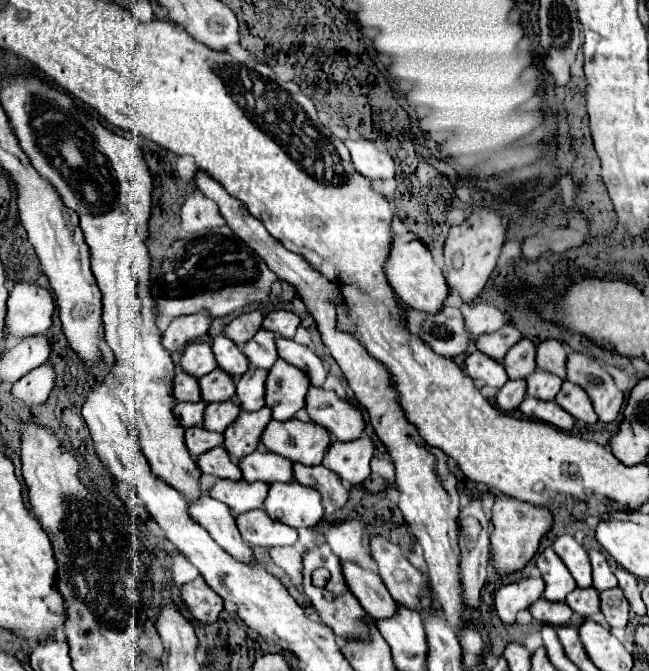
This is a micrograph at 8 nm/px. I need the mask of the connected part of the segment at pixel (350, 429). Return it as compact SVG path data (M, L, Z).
M309 388L305 402L311 422L327 428L327 432L339 442L351 442L365 430L361 410L351 402L343 402L335 392Z

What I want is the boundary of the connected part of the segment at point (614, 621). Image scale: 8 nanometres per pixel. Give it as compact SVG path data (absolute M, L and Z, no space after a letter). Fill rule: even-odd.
M621 588L601 592L601 612L611 628L625 628L629 616L629 602L625 600Z

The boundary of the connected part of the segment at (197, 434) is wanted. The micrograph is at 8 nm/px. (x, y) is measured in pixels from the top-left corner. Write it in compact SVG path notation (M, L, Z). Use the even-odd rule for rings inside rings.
M201 426L185 430L185 446L187 446L189 454L199 456L199 454L203 454L215 446L221 446L221 444L223 444L223 434L209 432Z

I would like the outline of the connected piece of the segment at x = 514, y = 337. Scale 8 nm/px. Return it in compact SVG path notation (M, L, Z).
M503 326L497 332L491 334L481 334L475 340L475 348L487 356L491 356L493 360L501 360L507 350L517 344L517 340L521 340L521 332L515 326Z

